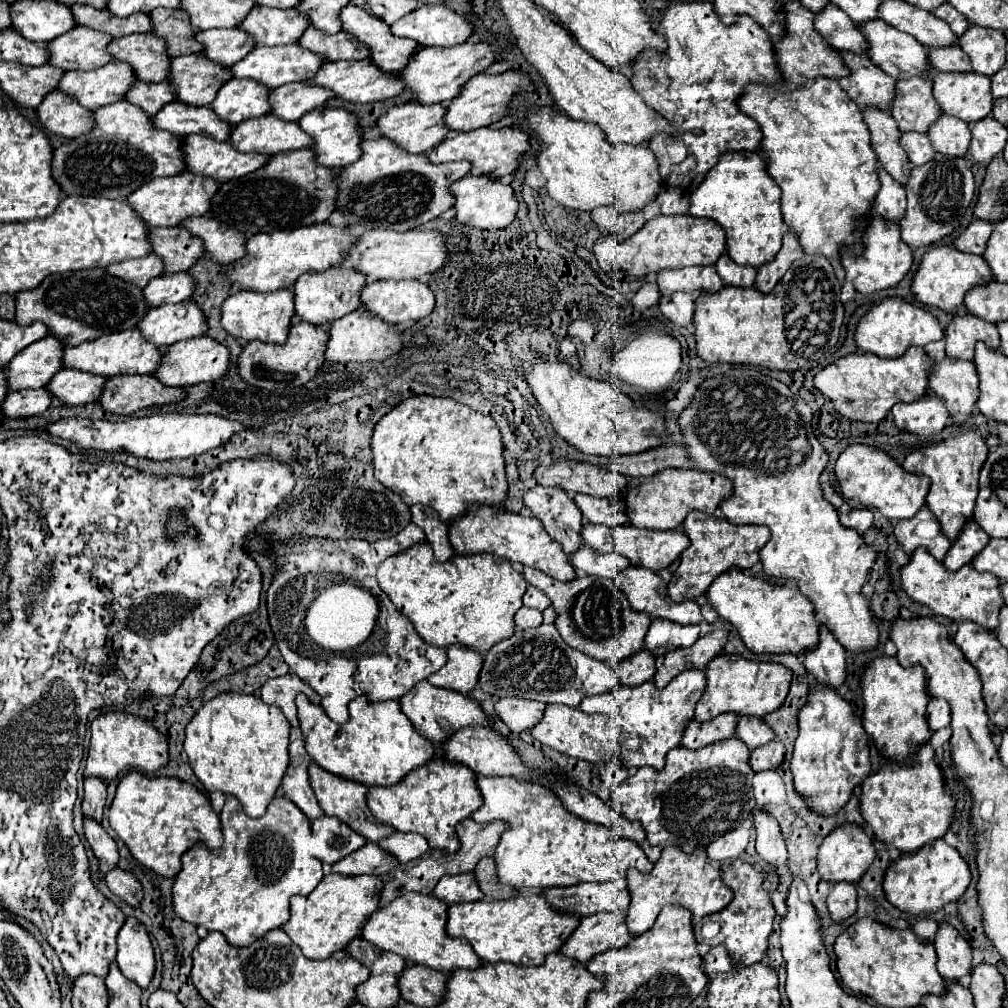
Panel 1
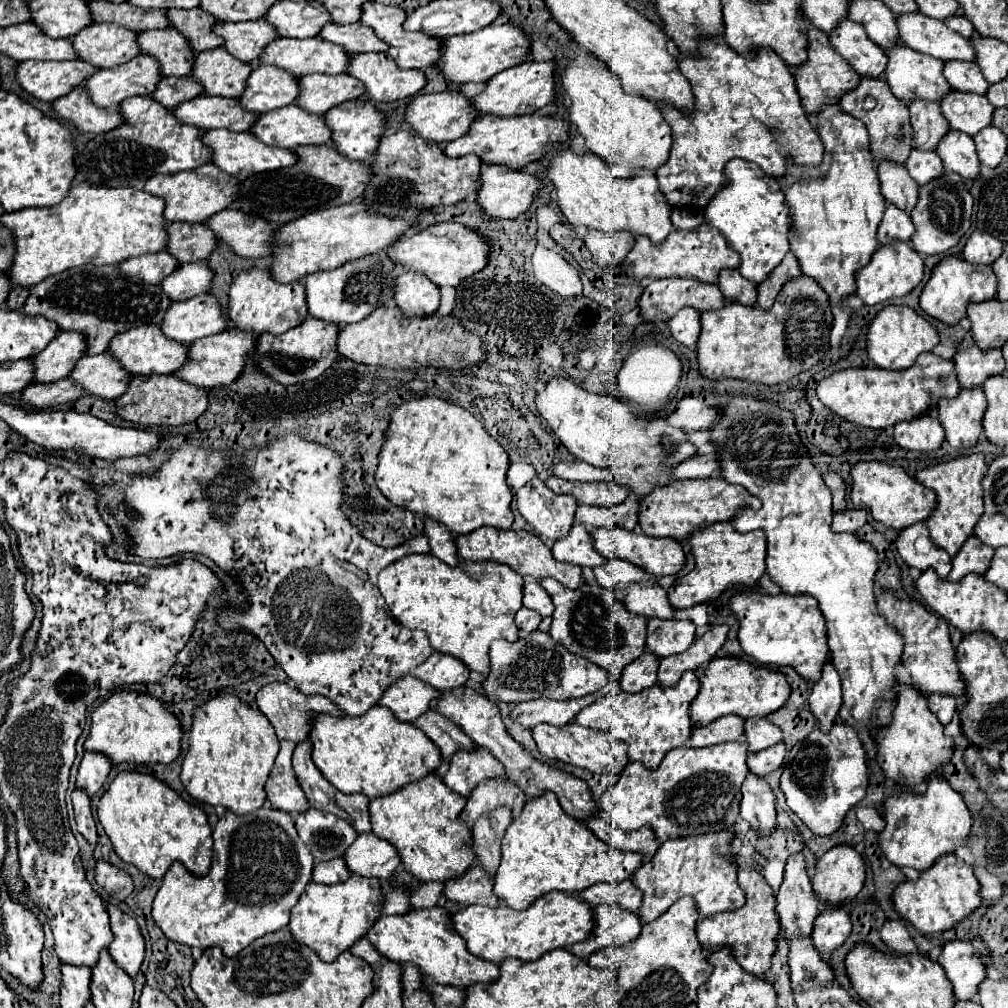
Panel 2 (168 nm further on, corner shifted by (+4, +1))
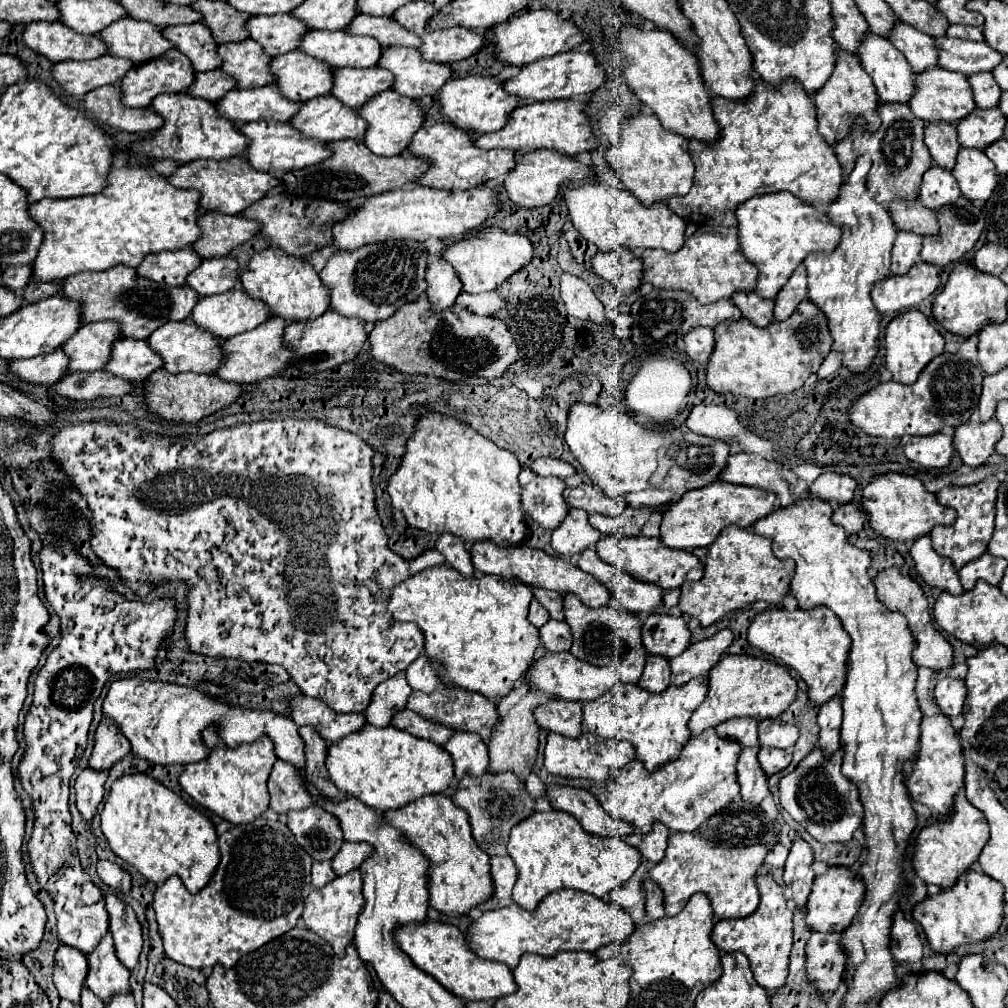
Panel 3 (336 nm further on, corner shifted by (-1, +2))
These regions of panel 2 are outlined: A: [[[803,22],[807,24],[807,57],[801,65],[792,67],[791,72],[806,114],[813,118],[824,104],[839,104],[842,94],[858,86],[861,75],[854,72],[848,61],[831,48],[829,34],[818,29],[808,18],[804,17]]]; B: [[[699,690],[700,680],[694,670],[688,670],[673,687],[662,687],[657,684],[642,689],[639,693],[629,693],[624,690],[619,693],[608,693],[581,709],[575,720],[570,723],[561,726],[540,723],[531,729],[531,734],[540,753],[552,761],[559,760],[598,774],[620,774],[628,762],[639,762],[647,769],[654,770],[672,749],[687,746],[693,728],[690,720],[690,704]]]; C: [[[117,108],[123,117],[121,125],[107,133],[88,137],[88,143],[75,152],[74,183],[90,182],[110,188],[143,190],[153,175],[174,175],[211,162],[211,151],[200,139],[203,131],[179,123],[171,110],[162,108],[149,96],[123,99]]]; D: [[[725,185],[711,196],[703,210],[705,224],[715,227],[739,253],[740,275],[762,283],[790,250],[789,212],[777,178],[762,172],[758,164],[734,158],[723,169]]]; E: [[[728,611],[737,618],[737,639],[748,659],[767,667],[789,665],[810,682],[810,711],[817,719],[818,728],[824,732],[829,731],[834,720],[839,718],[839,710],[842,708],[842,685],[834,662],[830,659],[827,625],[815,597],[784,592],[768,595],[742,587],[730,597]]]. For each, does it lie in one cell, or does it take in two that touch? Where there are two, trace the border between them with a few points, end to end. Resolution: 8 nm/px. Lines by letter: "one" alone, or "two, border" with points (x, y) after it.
A: one
B: two, border (574, 720), (584, 726), (609, 731), (626, 745), (629, 761)
C: one
D: one
E: two, border (829, 659), (821, 667), (821, 672), (818, 676), (810, 683)

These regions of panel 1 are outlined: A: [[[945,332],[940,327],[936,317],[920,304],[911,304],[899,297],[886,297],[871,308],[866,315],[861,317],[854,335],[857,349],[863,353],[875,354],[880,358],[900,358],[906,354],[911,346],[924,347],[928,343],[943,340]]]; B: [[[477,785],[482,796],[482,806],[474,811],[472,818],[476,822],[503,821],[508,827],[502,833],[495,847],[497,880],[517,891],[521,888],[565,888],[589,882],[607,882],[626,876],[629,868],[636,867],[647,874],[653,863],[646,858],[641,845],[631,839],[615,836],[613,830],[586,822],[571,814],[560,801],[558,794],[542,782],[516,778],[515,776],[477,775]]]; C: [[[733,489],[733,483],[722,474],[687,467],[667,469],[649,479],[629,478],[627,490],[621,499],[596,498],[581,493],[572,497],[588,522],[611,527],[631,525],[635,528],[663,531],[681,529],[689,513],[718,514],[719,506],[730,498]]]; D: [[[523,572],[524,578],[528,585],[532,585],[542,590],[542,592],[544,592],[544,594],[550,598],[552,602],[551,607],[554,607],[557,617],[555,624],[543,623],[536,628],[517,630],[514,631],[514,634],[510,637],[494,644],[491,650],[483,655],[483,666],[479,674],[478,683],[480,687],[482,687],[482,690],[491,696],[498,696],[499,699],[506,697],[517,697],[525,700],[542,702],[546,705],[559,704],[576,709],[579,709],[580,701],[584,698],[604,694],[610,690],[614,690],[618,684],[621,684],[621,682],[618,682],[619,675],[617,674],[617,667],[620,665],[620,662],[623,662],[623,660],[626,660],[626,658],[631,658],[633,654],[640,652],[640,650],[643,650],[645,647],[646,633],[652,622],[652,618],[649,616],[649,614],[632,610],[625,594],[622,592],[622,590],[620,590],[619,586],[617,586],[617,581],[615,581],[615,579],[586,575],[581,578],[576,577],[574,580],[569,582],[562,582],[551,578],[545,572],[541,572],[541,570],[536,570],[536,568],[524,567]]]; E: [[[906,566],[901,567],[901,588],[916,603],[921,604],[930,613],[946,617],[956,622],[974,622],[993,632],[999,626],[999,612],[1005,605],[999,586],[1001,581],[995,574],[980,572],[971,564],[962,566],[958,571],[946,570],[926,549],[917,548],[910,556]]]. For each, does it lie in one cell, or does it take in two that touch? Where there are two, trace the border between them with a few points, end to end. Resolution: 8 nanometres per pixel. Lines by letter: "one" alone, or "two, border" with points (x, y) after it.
A: one
B: one
C: two, border (621, 498), (626, 507), (626, 516), (629, 524)
D: two, border (555, 624), (560, 637), (568, 645), (579, 649), (595, 659), (605, 661), (616, 668)
E: one

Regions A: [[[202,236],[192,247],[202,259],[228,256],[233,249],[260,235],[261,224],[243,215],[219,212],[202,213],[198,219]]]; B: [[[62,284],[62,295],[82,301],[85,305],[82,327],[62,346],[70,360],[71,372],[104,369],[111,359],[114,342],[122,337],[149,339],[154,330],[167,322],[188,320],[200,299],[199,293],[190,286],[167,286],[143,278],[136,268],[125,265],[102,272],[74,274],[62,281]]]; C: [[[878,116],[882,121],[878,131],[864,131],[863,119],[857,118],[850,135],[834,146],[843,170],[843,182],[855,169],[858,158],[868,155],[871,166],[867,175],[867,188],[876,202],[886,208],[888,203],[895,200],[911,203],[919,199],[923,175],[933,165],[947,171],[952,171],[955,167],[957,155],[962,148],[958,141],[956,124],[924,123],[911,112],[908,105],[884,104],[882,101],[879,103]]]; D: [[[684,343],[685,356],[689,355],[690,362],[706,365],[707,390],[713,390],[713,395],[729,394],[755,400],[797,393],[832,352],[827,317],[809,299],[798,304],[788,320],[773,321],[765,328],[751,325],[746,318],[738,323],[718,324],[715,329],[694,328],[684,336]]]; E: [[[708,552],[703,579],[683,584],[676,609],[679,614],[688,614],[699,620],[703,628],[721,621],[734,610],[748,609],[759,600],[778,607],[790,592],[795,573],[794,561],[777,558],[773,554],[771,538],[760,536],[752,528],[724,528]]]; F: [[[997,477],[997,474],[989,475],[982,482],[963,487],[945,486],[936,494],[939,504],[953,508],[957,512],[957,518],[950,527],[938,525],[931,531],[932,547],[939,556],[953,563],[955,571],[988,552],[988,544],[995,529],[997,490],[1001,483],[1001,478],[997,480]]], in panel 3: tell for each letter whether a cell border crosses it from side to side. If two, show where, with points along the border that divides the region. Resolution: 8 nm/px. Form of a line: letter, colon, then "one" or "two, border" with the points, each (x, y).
A: one
B: two, border (82, 323), (113, 319), (121, 325), (122, 336)
C: two, border (926, 123), (923, 131), (923, 141), (934, 164)
D: two, border (714, 329), (714, 348), (706, 365)
E: one
F: one

